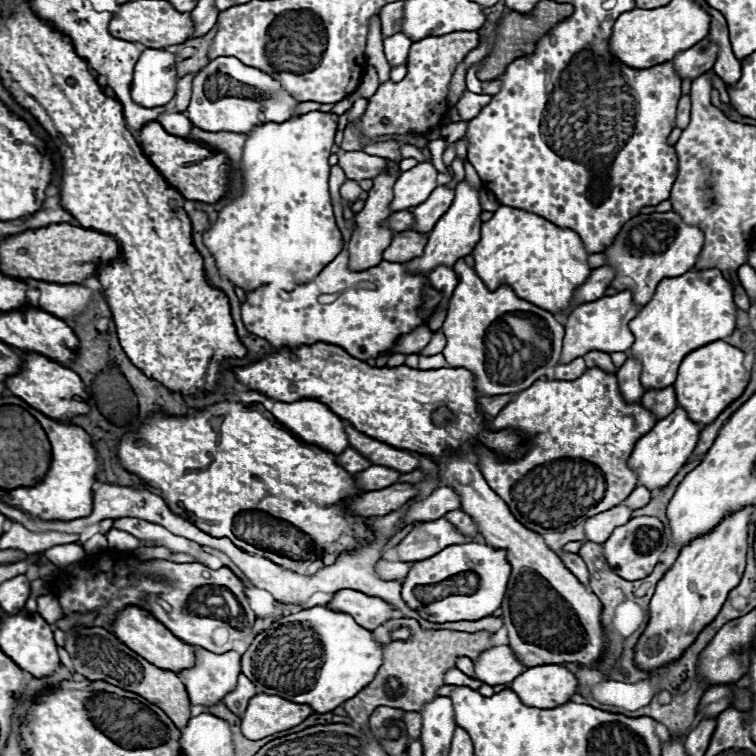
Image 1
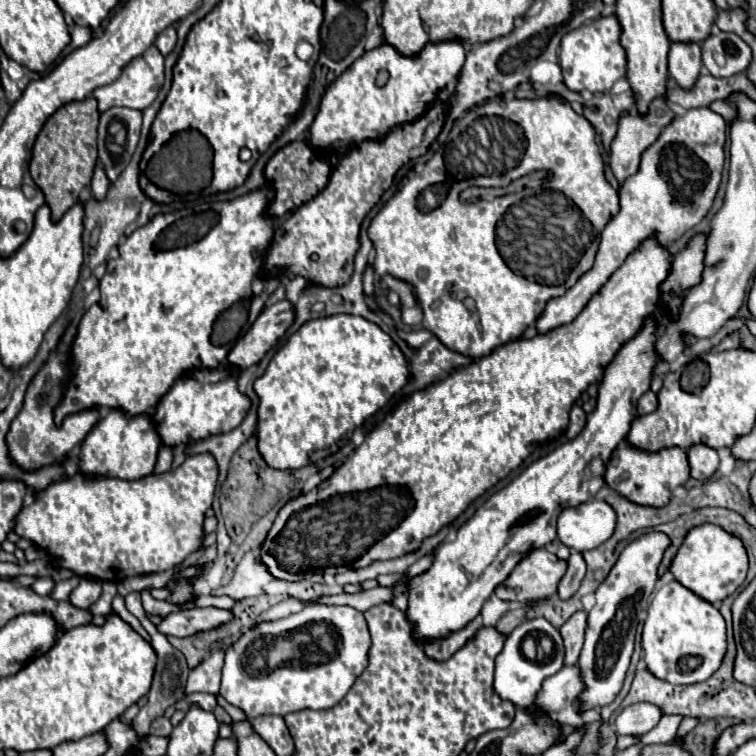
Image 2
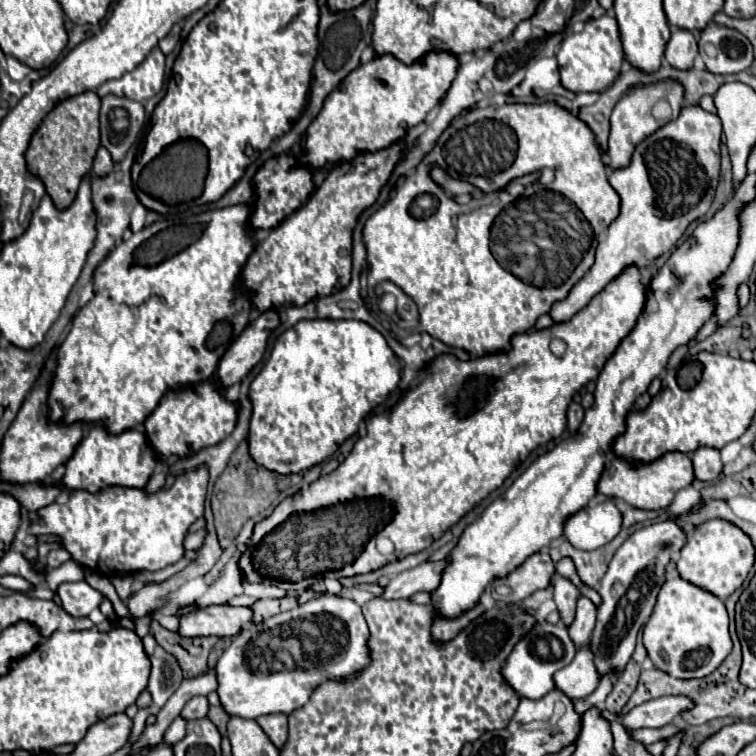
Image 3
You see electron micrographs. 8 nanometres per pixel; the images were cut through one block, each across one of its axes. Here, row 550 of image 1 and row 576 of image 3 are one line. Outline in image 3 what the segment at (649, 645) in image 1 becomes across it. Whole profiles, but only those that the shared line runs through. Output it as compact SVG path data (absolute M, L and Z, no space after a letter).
M708 520L696 526L696 530L688 536L688 542L680 552L676 568L680 576L690 584L718 596L720 600L726 600L736 588L742 586L752 564L754 564L754 546L750 538L740 528L736 528L726 520Z

